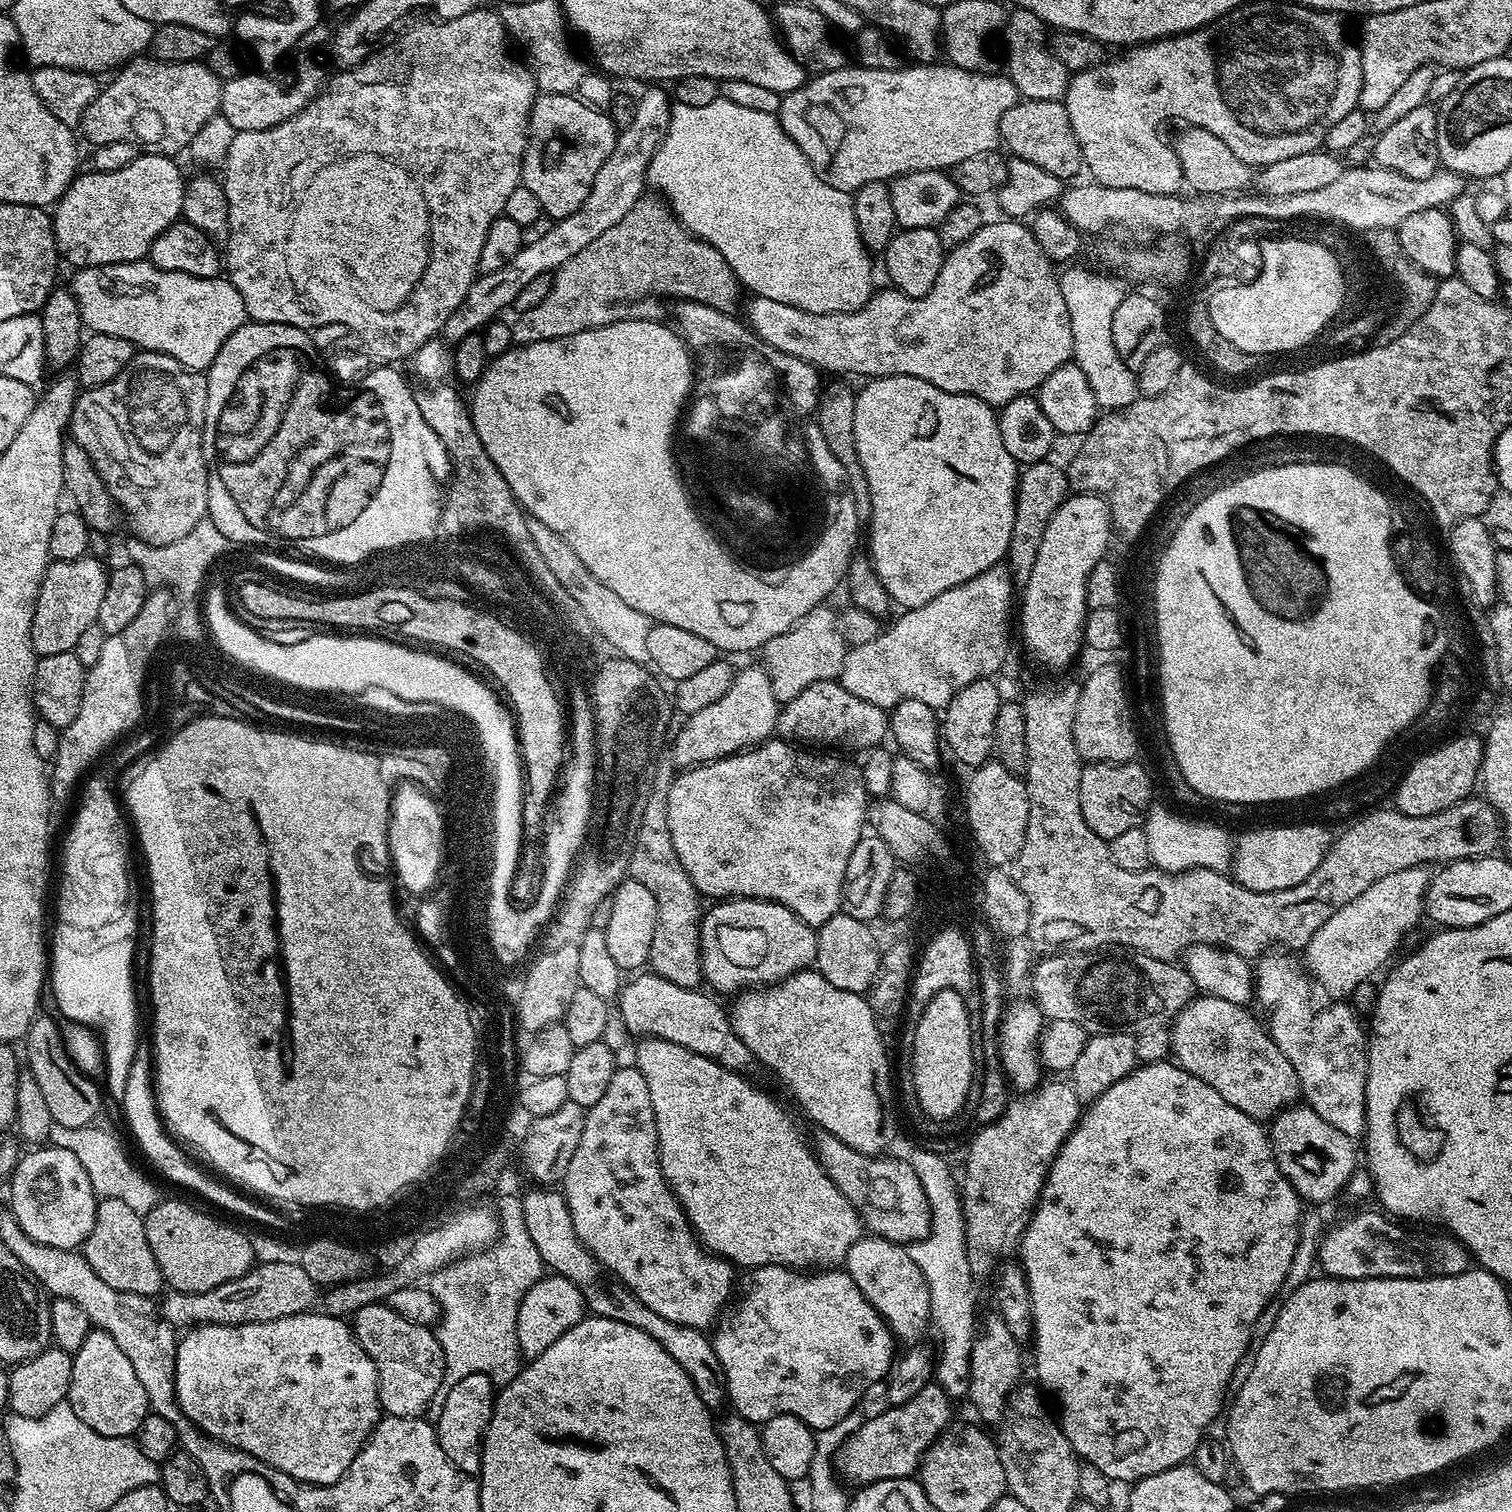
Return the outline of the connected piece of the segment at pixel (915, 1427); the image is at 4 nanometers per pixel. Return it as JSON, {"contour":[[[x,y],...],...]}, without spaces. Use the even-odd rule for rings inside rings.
{"contour":[[[933,1382],[914,1398],[889,1406],[878,1418],[865,1420],[864,1425],[840,1447],[834,1468],[855,1486],[873,1484],[879,1480],[906,1480],[917,1475],[920,1459],[931,1444],[953,1423],[950,1398]],[[841,1472],[841,1473],[840,1473]]]}

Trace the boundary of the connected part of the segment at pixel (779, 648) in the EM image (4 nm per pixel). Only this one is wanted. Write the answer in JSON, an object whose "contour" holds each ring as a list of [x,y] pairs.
{"contour":[[[821,606],[810,610],[796,623],[795,628],[770,638],[762,649],[762,667],[768,672],[770,686],[774,688],[774,698],[778,702],[787,702],[796,697],[808,686],[823,680],[835,681],[842,670],[846,651],[846,641],[840,631],[837,609]]]}

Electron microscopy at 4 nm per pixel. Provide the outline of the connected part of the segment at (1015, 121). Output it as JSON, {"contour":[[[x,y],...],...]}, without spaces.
{"contour":[[[1017,99],[1006,114],[1002,114],[1000,123],[1000,144],[1012,151],[1018,160],[1034,162],[1042,166],[1046,174],[1054,174],[1059,180],[1068,182],[1082,172],[1084,155],[1078,146],[1074,126],[1070,126],[1070,114],[1066,114],[1063,103],[1059,100],[1042,102],[1041,100]]]}

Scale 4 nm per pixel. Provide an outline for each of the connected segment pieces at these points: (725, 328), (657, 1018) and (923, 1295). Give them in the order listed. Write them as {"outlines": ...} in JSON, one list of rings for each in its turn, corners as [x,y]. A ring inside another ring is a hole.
{"outlines":[[[[677,300],[674,308],[676,308],[676,324],[674,323],[674,328],[682,337],[685,345],[700,346],[707,340],[707,343],[714,346],[718,346],[719,343],[742,343],[748,347],[755,346],[760,348],[760,352],[764,352],[764,356],[768,356],[768,360],[772,360],[772,365],[781,372],[784,385],[788,387],[788,392],[792,392],[794,398],[799,398],[801,406],[807,407],[809,410],[817,407],[818,397],[822,392],[822,376],[815,366],[807,364],[802,358],[794,358],[794,354],[784,354],[782,350],[774,350],[774,346],[762,342],[762,338],[758,338],[741,317],[739,320],[738,317],[732,316],[736,314],[731,311],[715,308],[714,306],[706,306],[693,300]]],[[[644,974],[633,975],[629,979],[633,980],[621,987],[618,997],[620,1016],[636,1038],[657,1036],[666,1042],[678,1042],[678,1046],[686,1046],[686,1050],[694,1050],[694,1054],[702,1054],[702,1058],[710,1058],[731,1072],[743,1073],[748,1070],[744,1068],[753,1067],[754,1061],[746,1042],[734,1034],[731,1015],[725,1005],[723,1008],[715,1000],[715,995],[674,986],[674,982],[666,982],[666,978],[655,974],[640,975]]],[[[861,1235],[860,1239],[854,1242],[854,1246],[850,1246],[850,1250],[844,1259],[843,1267],[850,1274],[850,1278],[854,1278],[858,1290],[862,1290],[862,1294],[874,1306],[874,1310],[878,1315],[883,1318],[884,1323],[888,1326],[888,1331],[892,1333],[897,1341],[923,1341],[920,1339],[923,1338],[924,1331],[927,1329],[929,1331],[932,1314],[930,1290],[926,1286],[926,1278],[922,1278],[922,1270],[918,1270],[918,1266],[914,1266],[914,1262],[910,1259],[910,1254],[905,1245],[895,1244],[881,1236]]]]}

